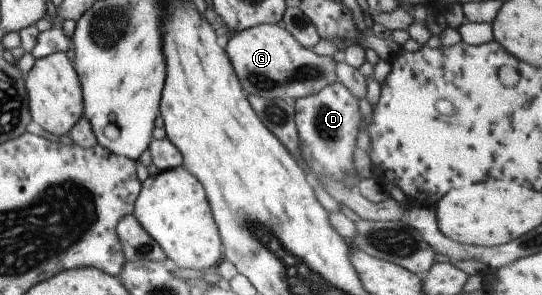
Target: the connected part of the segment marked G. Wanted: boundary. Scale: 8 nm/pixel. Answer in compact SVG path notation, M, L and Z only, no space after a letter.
M262 23L231 34L224 50L240 86L254 96L294 102L338 80L333 56L316 55L310 48L300 46L285 28L276 23Z

